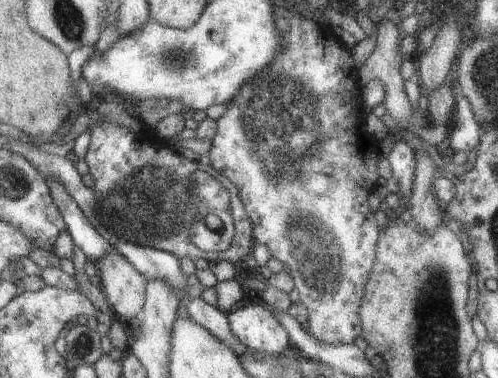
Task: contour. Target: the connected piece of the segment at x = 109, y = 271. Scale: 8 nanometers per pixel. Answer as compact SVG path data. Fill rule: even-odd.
M108 252L108 256L102 256L96 262L97 269L100 271L101 289L106 295L108 304L113 308L113 316L124 322L135 321L141 316L146 300L146 277L132 266L125 256L117 252Z

